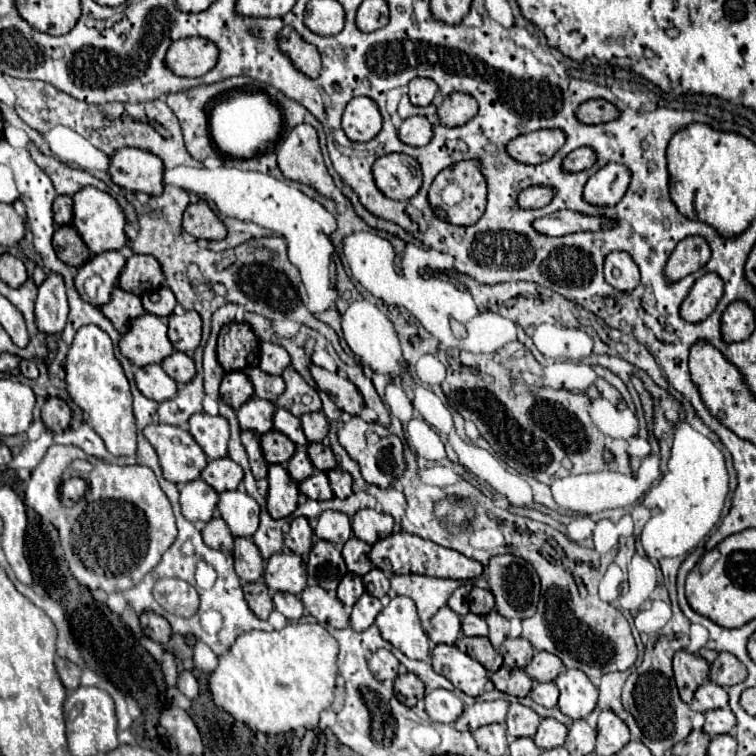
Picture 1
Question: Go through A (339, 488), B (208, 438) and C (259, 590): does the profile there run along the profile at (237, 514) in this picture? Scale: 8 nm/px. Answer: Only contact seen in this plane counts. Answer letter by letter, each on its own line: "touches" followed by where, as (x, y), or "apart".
A: apart
B: apart
C: apart

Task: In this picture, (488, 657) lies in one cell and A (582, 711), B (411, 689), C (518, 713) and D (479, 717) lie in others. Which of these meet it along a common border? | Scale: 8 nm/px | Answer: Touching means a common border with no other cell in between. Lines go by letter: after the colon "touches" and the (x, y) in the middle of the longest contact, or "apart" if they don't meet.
A: apart
B: apart
C: apart
D: apart

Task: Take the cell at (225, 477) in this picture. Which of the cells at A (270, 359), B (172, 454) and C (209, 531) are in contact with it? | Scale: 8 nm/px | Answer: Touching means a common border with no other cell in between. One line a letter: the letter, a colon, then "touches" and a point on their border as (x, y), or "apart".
A: apart
B: touches (204, 467)
C: apart

